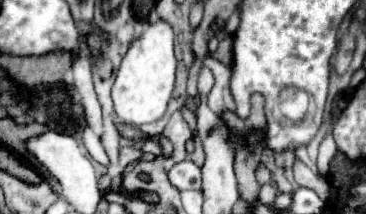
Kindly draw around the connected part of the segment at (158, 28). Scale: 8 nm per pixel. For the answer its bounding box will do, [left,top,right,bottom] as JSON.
[112,22,176,126]

